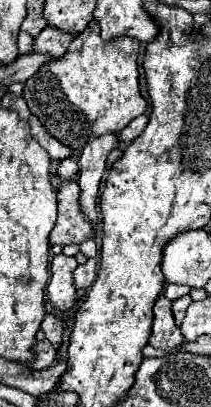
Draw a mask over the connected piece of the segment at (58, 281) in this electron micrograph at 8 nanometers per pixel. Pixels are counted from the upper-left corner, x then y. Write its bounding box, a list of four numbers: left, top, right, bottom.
[47,254,79,314]

